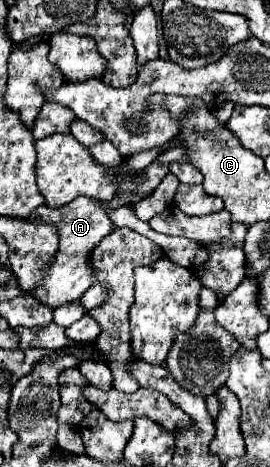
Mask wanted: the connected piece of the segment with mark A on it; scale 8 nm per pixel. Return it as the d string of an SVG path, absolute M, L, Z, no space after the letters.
M77 197L77 201L71 201L71 205L65 205L61 209L47 209L41 205L37 211L29 213L25 219L29 223L51 223L59 229L59 249L55 255L55 263L49 267L49 271L41 277L37 283L37 289L29 293L33 299L41 301L43 305L49 305L51 309L57 309L69 301L77 301L83 297L83 293L93 285L93 275L89 267L89 255L99 245L103 237L107 237L113 231L113 223L107 217L107 211L89 197Z

